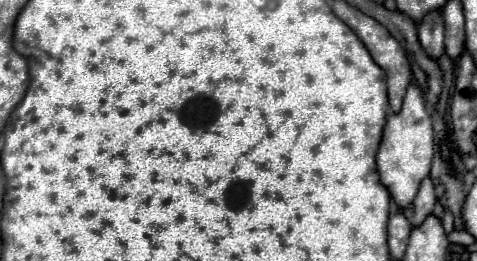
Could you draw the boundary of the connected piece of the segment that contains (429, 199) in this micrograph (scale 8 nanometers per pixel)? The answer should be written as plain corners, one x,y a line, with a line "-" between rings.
424,178
416,200
414,200
412,206
406,208
402,214
408,218
408,222
410,222
412,228
418,228
418,226
432,214
434,204
436,204
436,196
434,196
432,180
430,180
430,178

